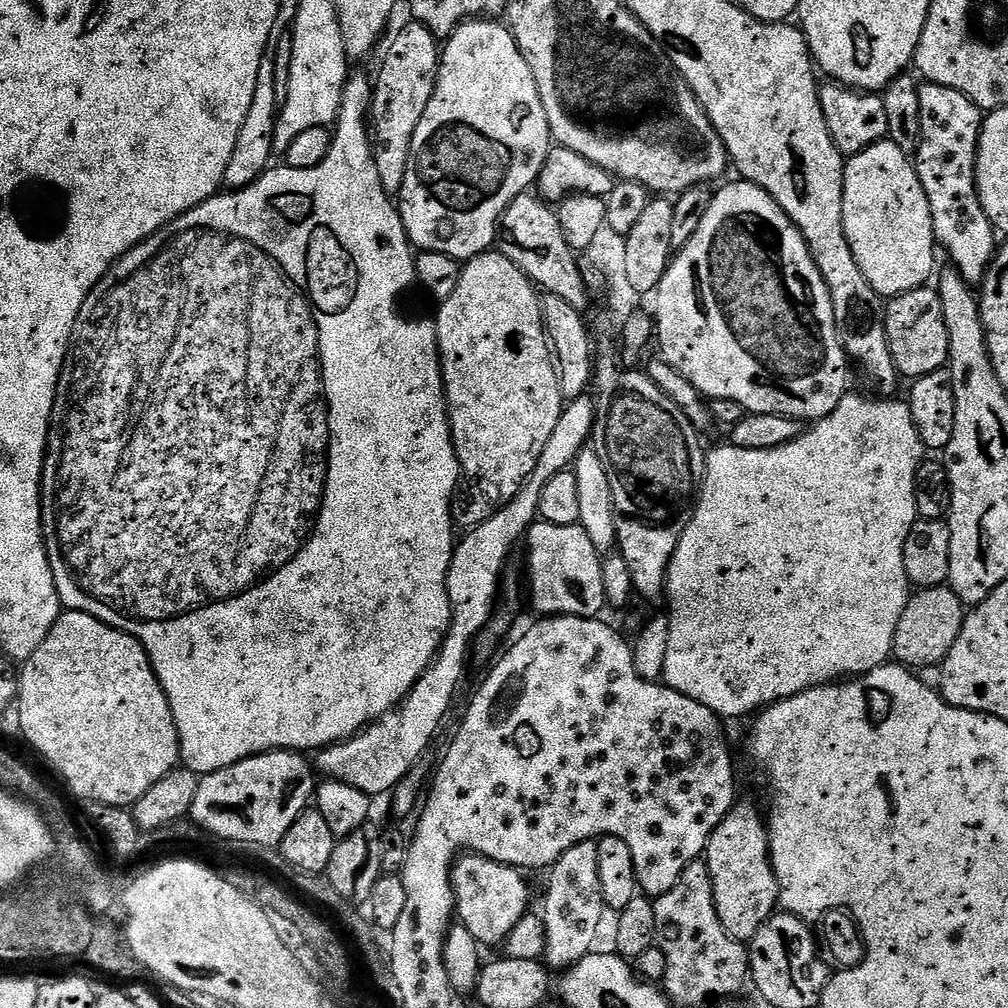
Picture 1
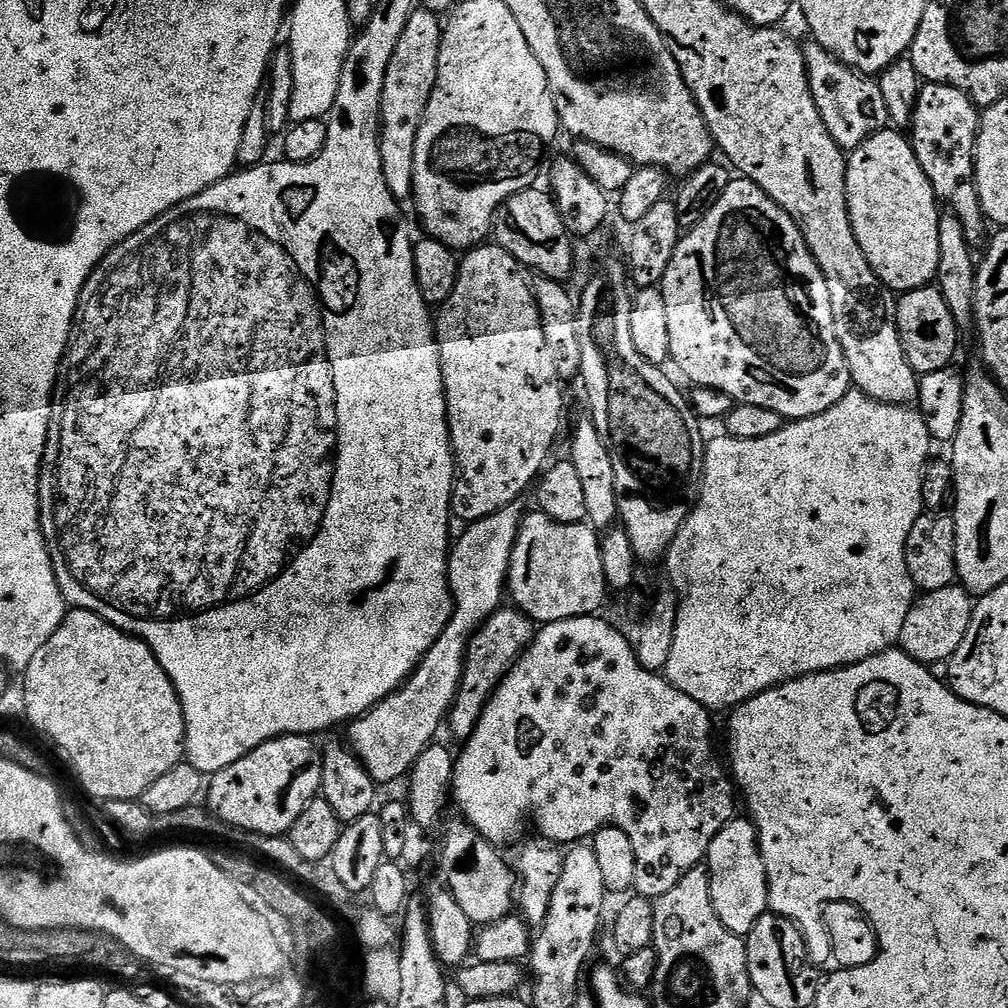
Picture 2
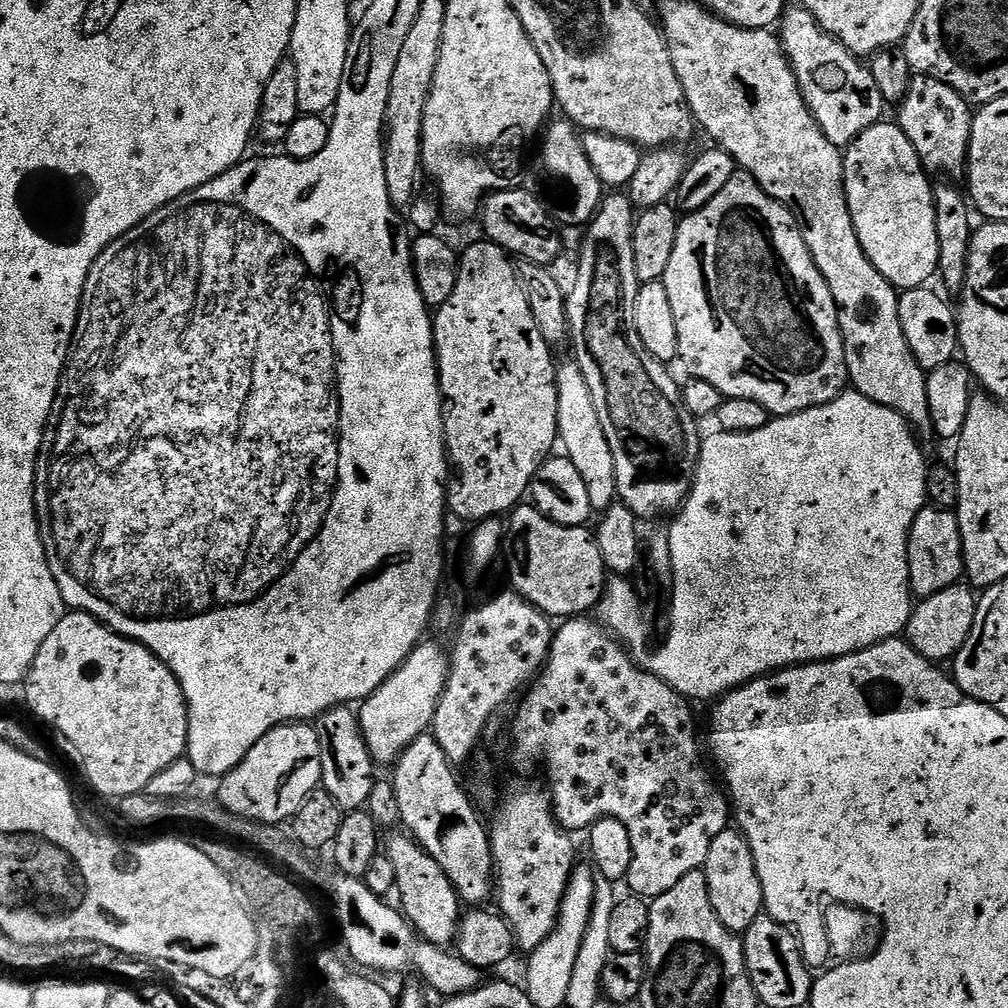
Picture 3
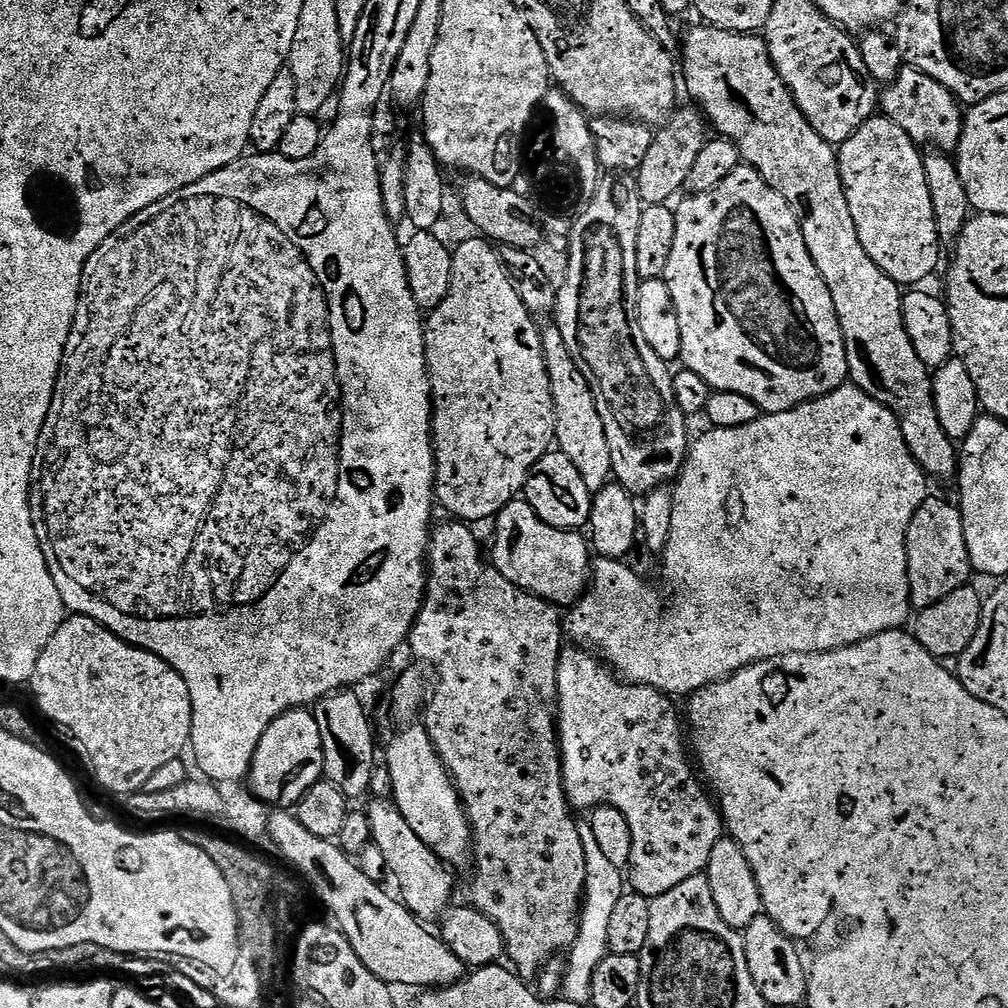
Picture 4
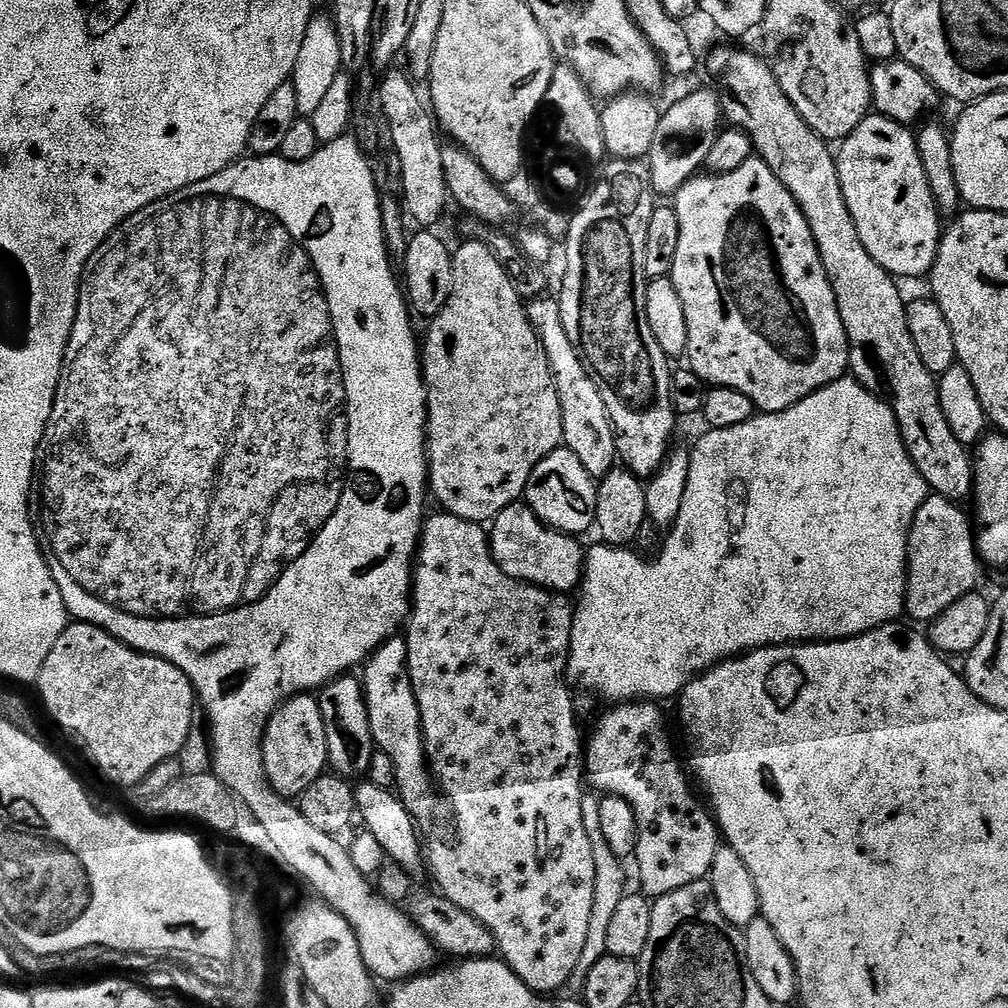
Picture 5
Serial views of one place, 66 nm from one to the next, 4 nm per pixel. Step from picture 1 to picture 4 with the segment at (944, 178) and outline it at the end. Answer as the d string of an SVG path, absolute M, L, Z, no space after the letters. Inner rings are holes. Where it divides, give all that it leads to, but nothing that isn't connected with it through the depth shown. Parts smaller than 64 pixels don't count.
M907 66L901 68L900 73L879 93L878 108L890 122L902 126L918 146L938 148L949 154L960 147L965 117L962 105L953 92L942 86L942 82L934 82L934 78L930 78L930 74L922 74L922 70Z

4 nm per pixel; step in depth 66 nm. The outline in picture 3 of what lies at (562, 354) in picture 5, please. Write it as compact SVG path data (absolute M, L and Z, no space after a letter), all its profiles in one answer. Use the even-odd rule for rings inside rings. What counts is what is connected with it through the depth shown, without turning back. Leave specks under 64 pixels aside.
M574 362L557 363L556 389L558 390L556 431L563 455L567 456L570 462L574 462L574 470L582 474L582 482L586 482L586 494L590 494L593 513L602 514L618 500L614 454L610 454L610 442L606 442L606 430L602 430L602 422L598 422L598 409L594 406L590 386L586 386L586 374L582 374L582 370Z

